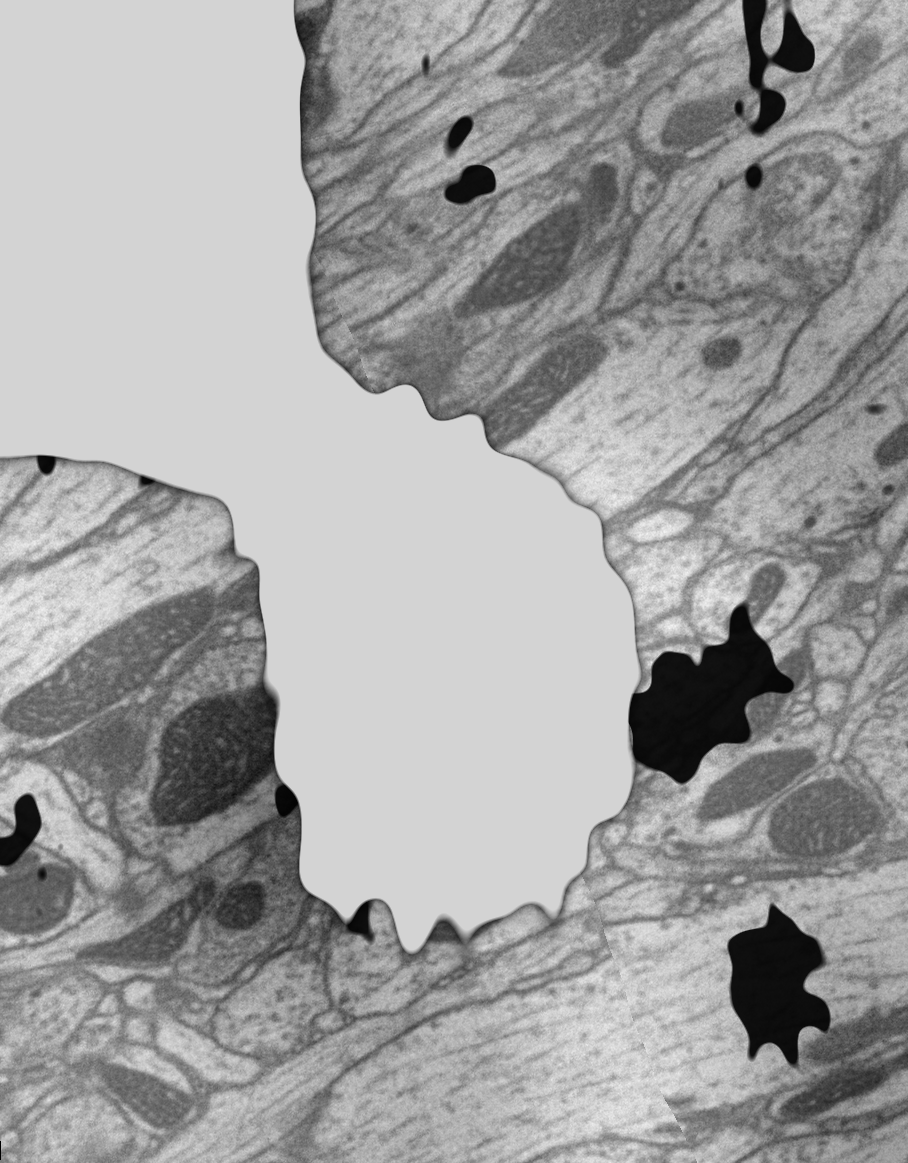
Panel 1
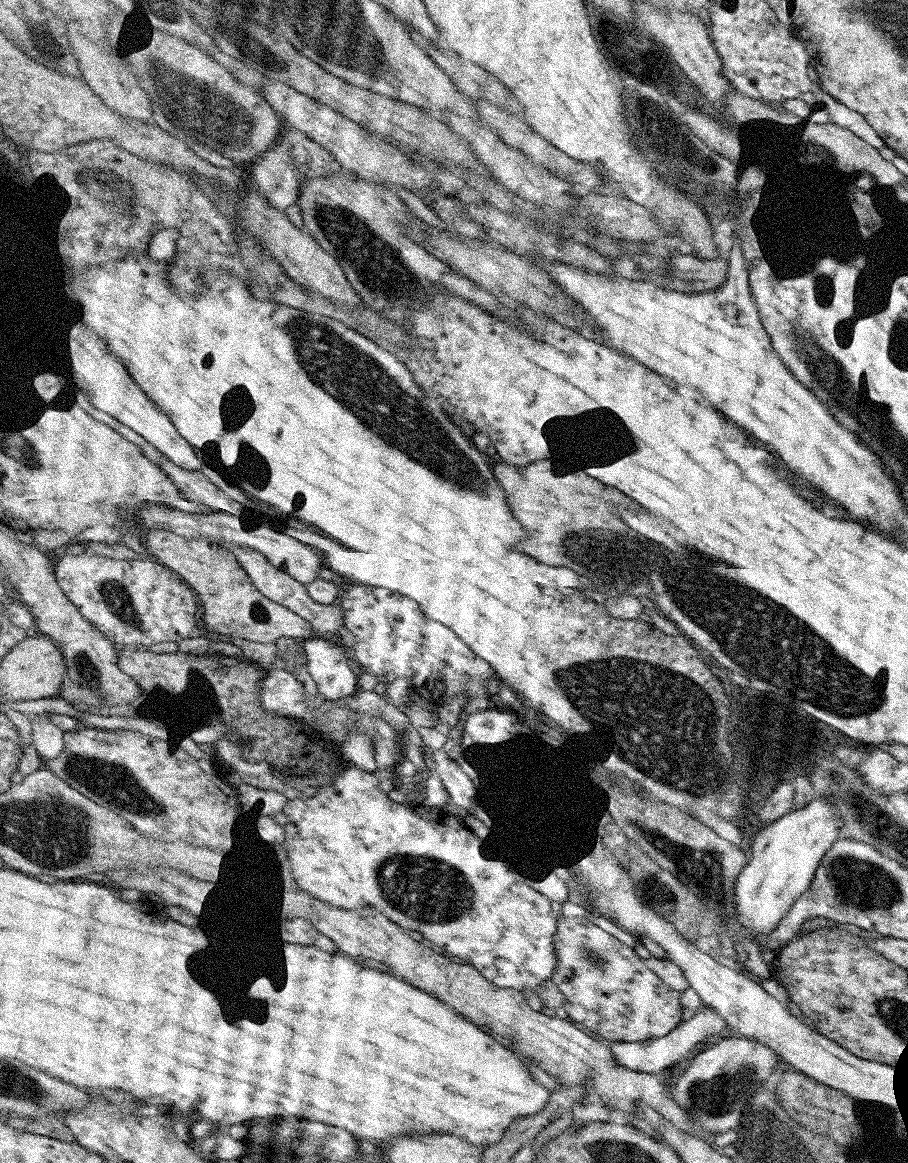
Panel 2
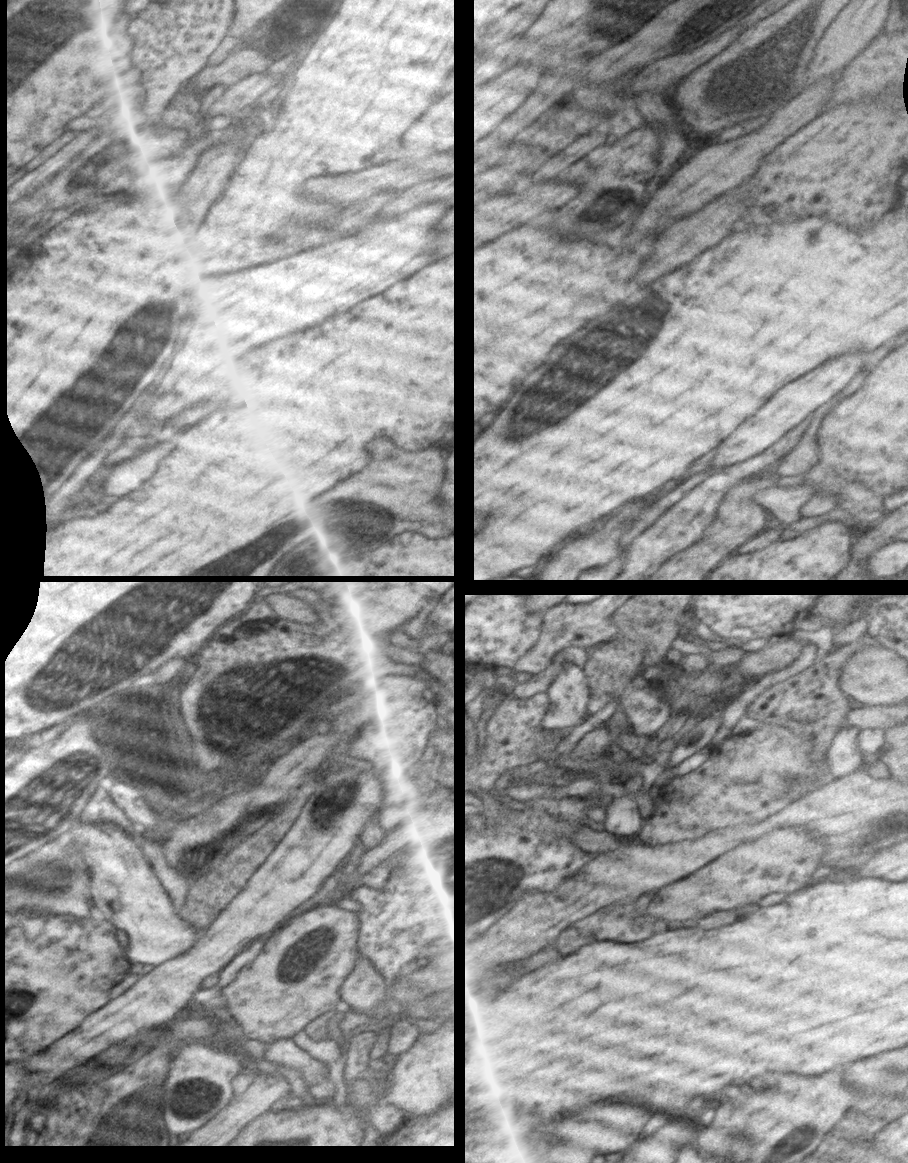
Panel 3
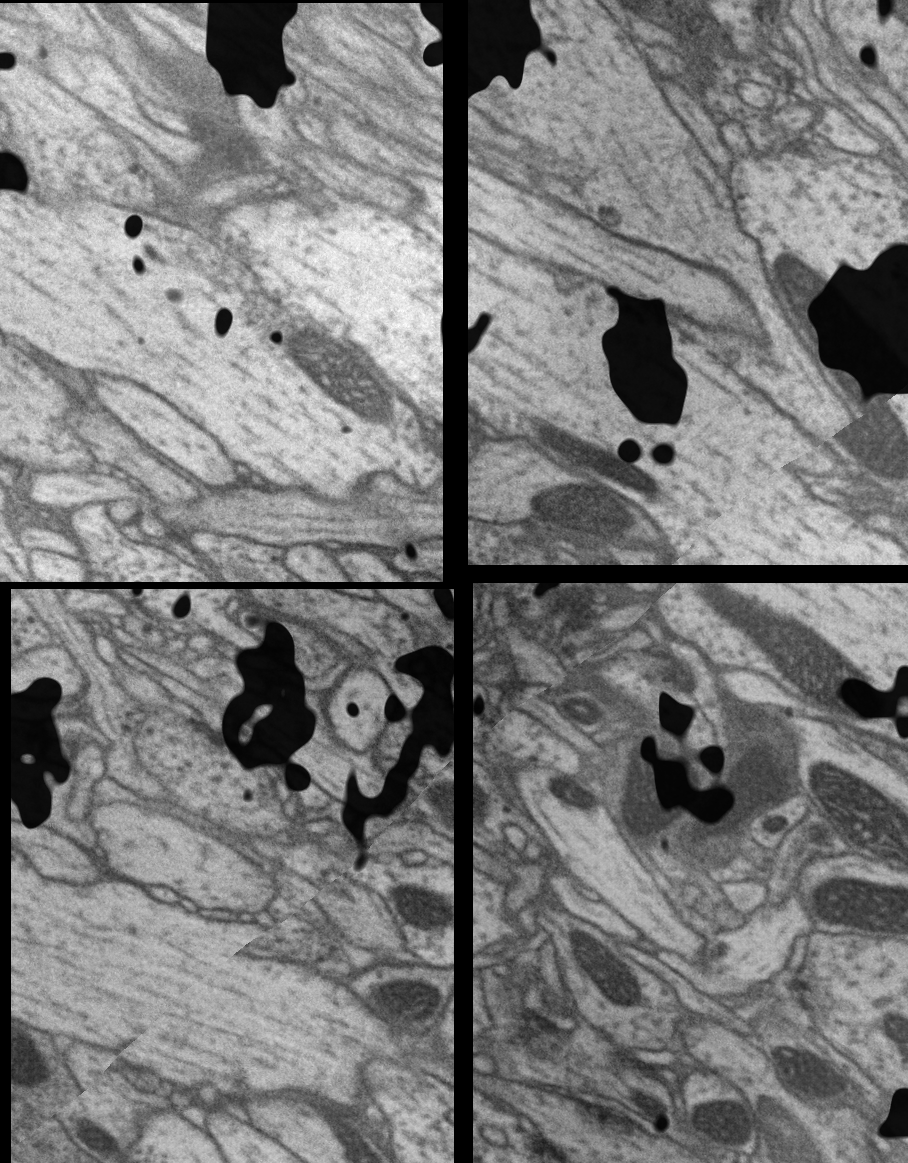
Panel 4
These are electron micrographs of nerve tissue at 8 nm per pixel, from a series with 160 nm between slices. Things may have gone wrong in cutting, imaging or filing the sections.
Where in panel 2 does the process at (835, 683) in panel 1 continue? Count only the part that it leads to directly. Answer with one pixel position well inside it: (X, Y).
(47, 740)

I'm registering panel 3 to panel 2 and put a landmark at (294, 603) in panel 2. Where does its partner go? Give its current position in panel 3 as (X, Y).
(597, 606)

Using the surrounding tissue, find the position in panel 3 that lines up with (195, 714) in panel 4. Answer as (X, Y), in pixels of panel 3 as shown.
(742, 720)

